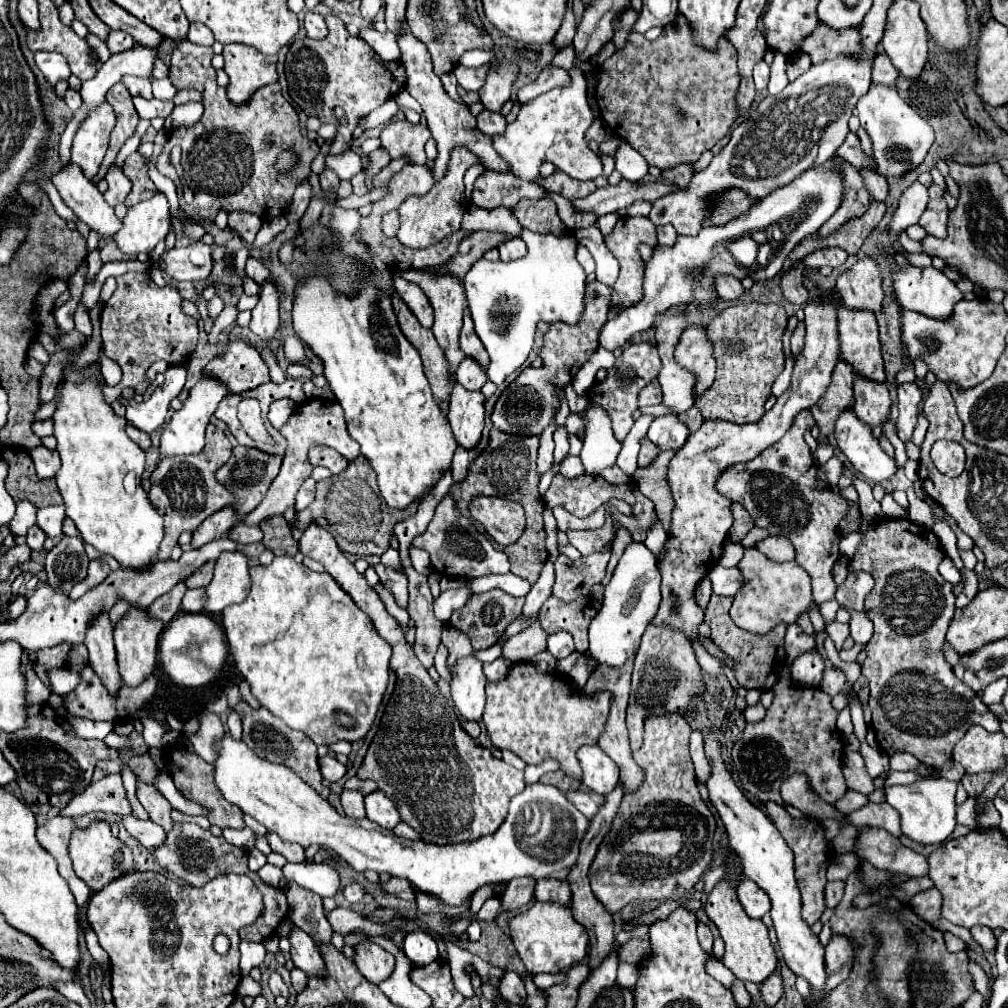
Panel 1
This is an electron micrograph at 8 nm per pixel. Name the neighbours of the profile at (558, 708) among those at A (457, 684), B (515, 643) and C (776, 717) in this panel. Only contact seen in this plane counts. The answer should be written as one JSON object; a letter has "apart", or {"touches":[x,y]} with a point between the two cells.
{"A":{"touches":[485,700]},"B":{"touches":[521,661]},"C":"apart"}

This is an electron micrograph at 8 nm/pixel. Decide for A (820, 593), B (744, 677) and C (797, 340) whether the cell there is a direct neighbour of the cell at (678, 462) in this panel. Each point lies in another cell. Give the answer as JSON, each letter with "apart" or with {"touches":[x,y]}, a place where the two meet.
{"A":{"touches":[756,457]},"B":{"touches":[724,652]},"C":{"touches":[804,338]}}

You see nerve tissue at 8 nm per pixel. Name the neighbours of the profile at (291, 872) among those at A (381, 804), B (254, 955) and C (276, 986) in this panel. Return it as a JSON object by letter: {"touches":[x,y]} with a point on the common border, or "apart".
{"A":"apart","B":"apart","C":"apart"}

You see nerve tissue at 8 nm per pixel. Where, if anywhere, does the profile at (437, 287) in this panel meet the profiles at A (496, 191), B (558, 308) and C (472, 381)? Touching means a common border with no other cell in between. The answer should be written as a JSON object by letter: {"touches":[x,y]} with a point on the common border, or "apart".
{"A":"apart","B":{"touches":[465,295]},"C":{"touches":[458,363]}}

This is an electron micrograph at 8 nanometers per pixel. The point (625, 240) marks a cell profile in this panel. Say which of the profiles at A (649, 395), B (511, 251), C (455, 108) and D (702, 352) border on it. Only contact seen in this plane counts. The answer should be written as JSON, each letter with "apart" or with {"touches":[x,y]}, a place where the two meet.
{"A":"apart","B":"apart","C":"apart","D":"apart"}

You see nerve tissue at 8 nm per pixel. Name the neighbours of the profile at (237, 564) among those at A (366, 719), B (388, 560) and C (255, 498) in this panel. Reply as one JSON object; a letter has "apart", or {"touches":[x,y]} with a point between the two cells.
{"A":{"touches":[247,594]},"B":"apart","C":"apart"}

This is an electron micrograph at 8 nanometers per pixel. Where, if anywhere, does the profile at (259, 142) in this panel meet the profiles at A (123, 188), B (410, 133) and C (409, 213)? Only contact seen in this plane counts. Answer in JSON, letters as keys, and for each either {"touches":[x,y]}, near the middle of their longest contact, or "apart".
{"A":"apart","B":"apart","C":"apart"}

